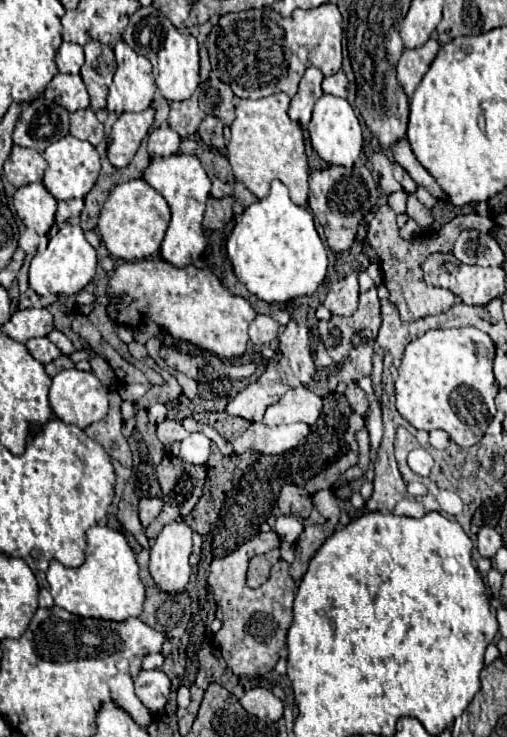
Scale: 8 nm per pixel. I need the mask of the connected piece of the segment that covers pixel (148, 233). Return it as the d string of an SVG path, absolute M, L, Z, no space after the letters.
M139 178L117 184L111 190L107 202L101 208L97 226L111 256L131 262L159 252L169 220L171 220L171 212L165 198L155 188L151 188L143 178Z

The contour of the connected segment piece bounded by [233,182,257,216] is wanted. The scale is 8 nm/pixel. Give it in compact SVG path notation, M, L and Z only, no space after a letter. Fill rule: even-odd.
M235 182L235 192L233 192L233 198L235 198L235 206L233 206L233 212L239 216L249 204L255 204L257 202L257 196L251 194L241 182Z

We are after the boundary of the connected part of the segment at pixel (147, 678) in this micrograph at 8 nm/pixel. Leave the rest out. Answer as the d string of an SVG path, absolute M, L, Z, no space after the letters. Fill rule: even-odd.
M141 670L135 678L135 694L137 698L157 714L169 700L169 678L161 670Z

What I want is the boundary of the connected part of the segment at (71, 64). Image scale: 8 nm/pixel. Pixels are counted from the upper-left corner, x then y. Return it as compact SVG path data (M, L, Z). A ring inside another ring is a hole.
M63 42L57 52L57 68L65 74L79 74L83 66L83 46L73 42Z

